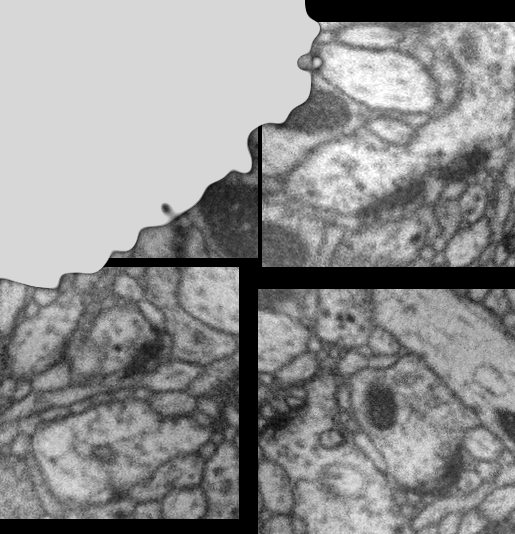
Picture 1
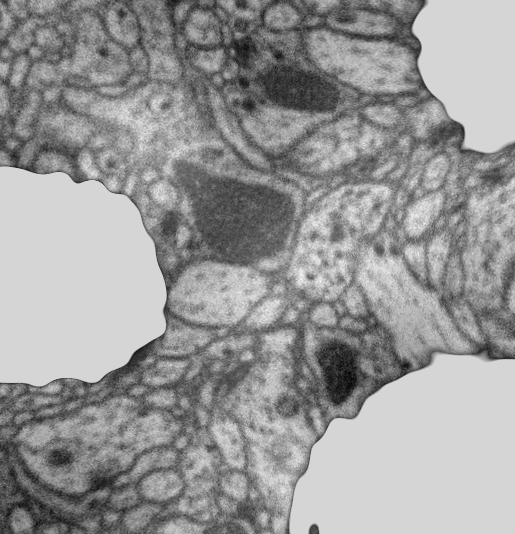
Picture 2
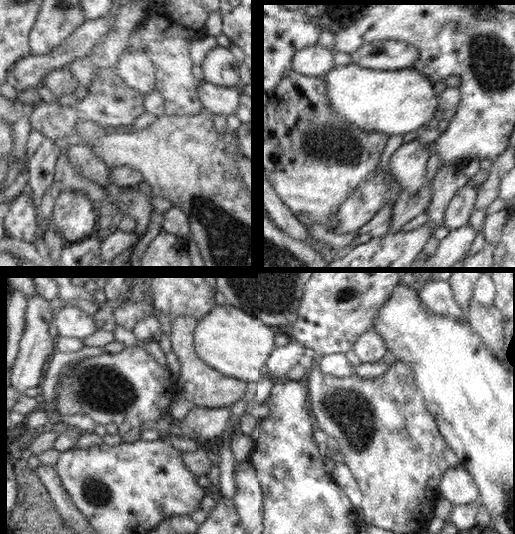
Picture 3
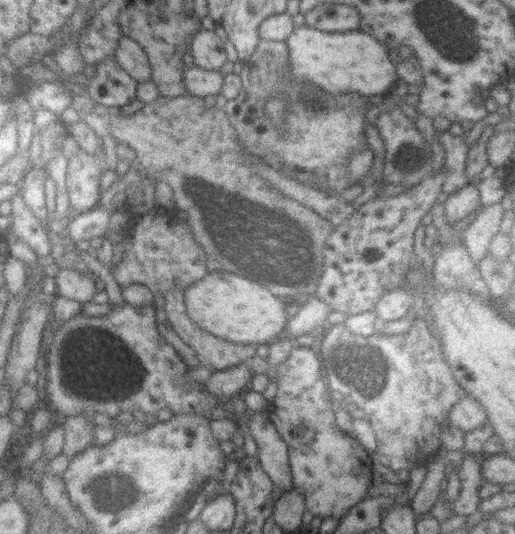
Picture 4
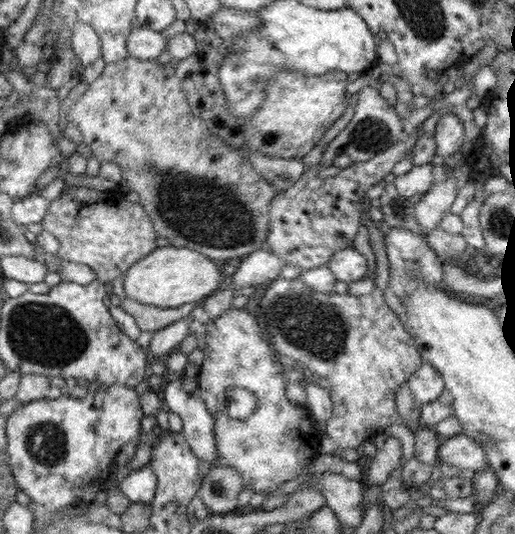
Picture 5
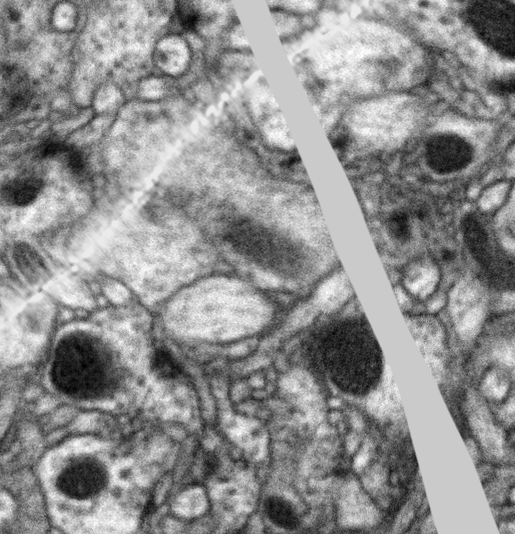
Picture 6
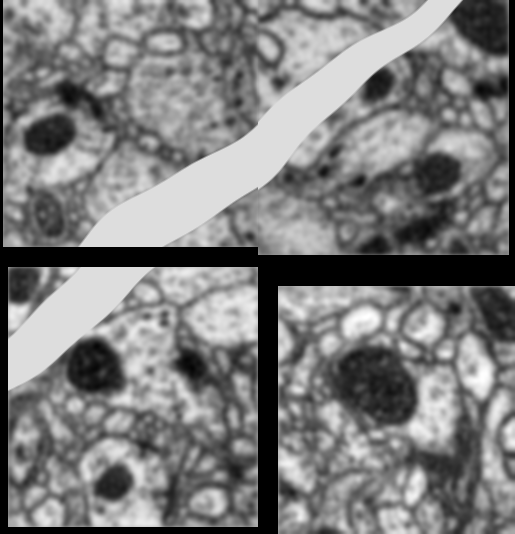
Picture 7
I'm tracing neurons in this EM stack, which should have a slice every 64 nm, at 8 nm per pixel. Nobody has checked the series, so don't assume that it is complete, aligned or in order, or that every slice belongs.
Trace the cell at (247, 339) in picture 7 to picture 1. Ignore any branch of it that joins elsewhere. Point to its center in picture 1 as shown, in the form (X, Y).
(227, 299)

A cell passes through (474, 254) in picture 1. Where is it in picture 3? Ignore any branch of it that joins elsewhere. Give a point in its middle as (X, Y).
(451, 249)

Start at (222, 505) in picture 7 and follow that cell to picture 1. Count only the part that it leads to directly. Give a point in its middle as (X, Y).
(183, 506)

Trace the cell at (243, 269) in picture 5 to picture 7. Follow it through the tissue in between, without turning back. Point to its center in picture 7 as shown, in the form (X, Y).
(361, 320)

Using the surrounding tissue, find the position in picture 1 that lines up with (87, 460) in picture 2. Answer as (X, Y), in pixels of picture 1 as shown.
(109, 468)

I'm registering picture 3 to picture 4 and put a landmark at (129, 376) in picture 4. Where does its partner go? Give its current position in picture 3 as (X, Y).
(124, 401)

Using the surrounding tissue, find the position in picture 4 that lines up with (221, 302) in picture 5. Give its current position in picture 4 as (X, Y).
(285, 344)

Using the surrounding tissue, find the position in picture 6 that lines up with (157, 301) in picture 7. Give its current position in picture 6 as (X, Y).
(126, 300)

